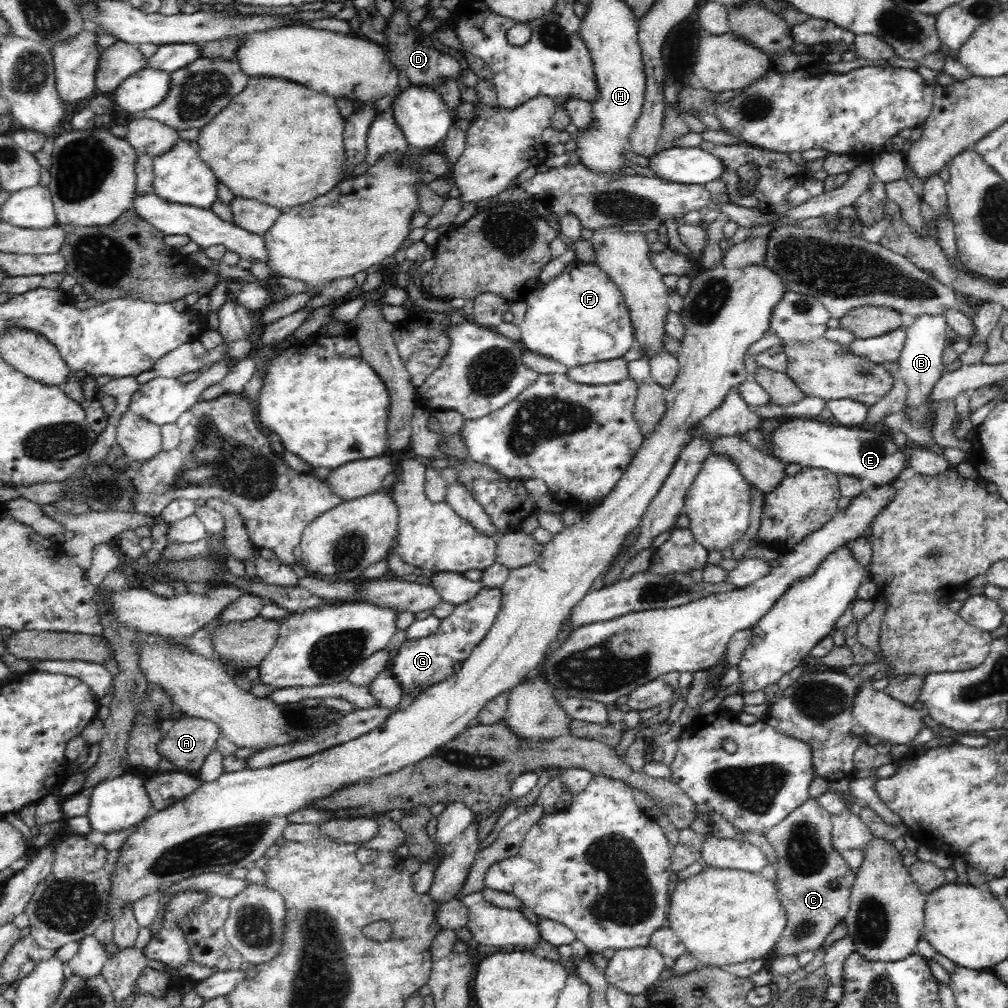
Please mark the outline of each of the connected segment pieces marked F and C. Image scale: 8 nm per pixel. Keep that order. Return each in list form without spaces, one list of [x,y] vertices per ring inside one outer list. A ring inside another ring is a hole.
[[[576,261],[566,265],[554,280],[543,285],[543,289],[531,292],[525,302],[527,309],[519,323],[523,349],[556,360],[568,368],[620,358],[634,346],[635,329],[621,289],[597,264]]]
[[[810,797],[805,803],[795,808],[774,828],[767,830],[766,837],[775,852],[777,882],[774,883],[775,894],[782,902],[787,915],[787,924],[775,945],[778,956],[797,956],[805,951],[816,952],[836,925],[844,920],[849,909],[849,898],[856,880],[856,872],[846,864],[845,857],[833,847],[833,822],[831,814],[824,810],[815,798]]]

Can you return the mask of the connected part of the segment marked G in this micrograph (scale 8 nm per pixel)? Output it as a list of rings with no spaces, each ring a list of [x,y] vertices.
[[[484,588],[470,600],[455,606],[453,612],[442,619],[434,634],[418,640],[406,639],[390,665],[391,675],[402,688],[402,694],[408,694],[410,690],[418,690],[422,693],[430,688],[430,685],[446,680],[446,677],[453,672],[454,664],[466,660],[470,652],[484,640],[498,616],[501,598],[502,590]]]

